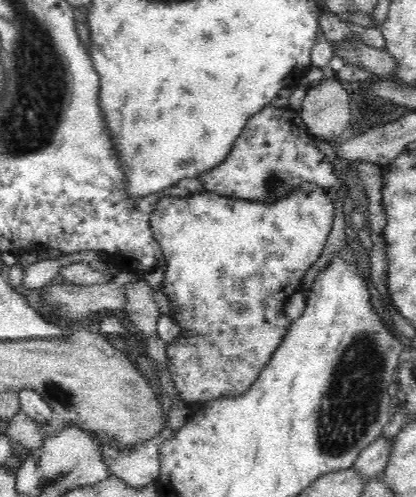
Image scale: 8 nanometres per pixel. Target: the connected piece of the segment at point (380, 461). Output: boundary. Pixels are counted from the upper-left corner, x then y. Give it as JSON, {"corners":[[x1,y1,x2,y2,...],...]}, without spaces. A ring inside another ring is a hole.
{"corners":[[382,435,377,437,373,443,369,443,360,453,360,456,353,462,352,468,361,473,363,480,379,478,382,471,388,464,392,438,387,439]]}

